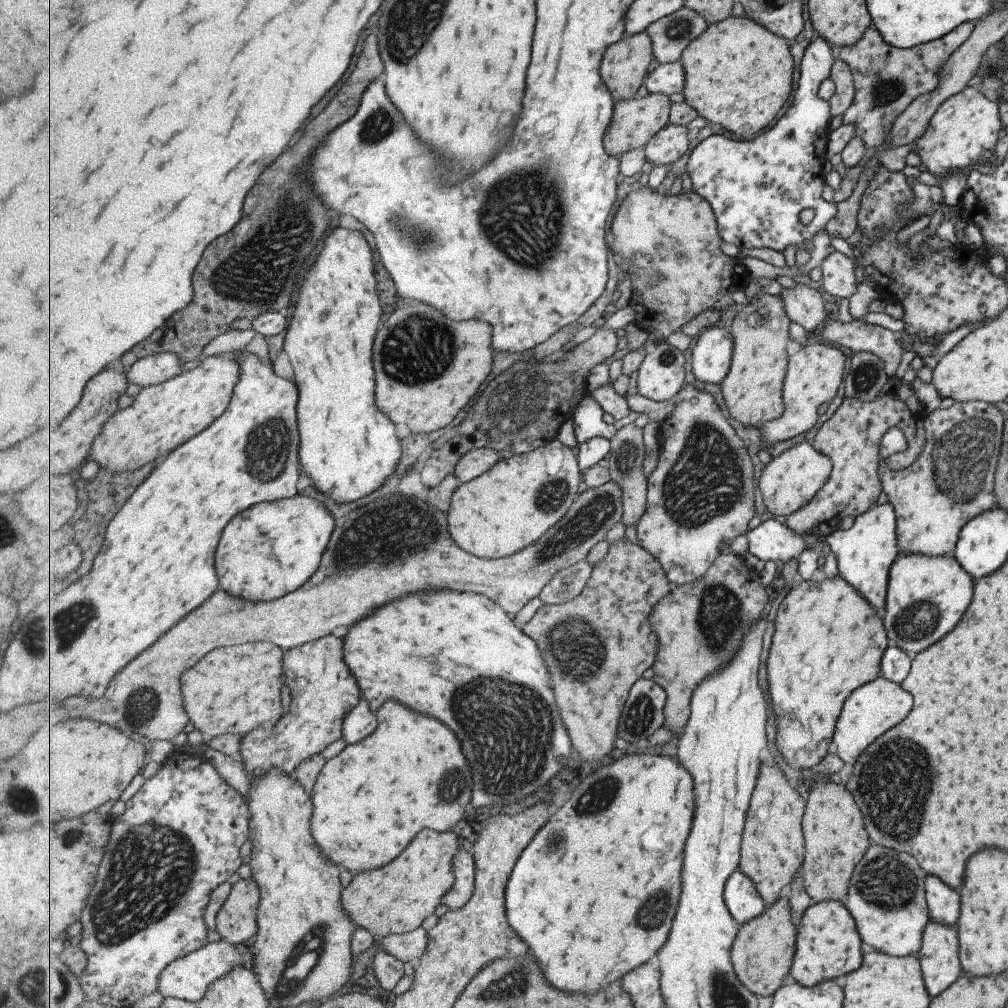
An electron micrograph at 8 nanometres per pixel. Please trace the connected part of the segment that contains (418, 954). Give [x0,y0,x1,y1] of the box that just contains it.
[381,927,428,963]

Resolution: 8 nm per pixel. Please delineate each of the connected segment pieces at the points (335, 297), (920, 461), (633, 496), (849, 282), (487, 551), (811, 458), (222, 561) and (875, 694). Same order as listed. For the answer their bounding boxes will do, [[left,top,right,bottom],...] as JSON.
[[283,228,401,504],[879,401,1004,556],[608,424,648,527],[821,250,856,300],[448,439,584,560],[758,441,833,516],[217,495,337,602],[833,675,911,764]]

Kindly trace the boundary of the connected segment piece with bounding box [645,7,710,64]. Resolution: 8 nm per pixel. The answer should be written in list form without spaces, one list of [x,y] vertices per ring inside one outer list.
[[[683,7],[654,22],[645,32],[654,42],[654,57],[660,64],[665,64],[681,61],[690,42],[701,37],[709,25],[702,14]]]

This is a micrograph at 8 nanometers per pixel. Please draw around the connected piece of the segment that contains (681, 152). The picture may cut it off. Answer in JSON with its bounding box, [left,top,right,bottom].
[645,124,689,166]

